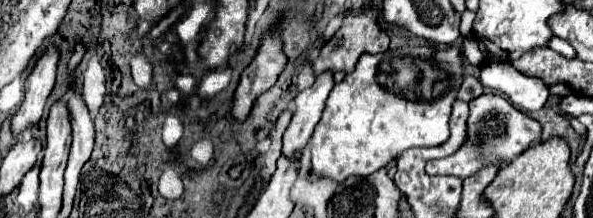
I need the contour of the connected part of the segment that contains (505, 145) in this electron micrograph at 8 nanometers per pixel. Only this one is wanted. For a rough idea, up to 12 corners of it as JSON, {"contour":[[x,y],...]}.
{"contour":[[498,94],[470,102],[468,140],[430,176],[468,178],[508,164],[542,126]]}

